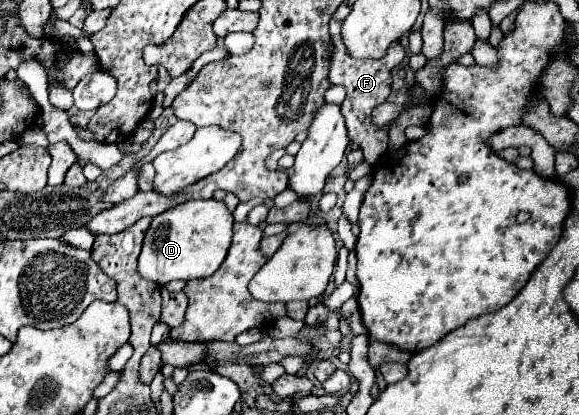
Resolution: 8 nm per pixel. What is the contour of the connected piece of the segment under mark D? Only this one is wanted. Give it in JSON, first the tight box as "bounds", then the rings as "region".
{"bounds":[138,200,232,282],"region":[[[186,200],[152,218],[138,256],[138,272],[142,278],[158,282],[194,280],[212,276],[224,262],[232,240],[232,212],[218,200]]]}

